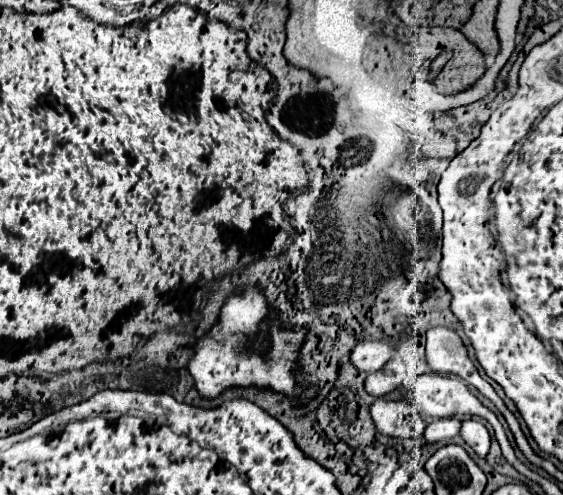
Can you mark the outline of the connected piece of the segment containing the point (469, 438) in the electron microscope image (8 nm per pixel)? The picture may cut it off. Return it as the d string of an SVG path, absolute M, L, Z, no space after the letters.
M464 420L462 422L462 430L460 430L462 438L476 450L476 454L480 458L484 458L490 450L490 432L488 428L482 424L482 422L476 422L476 420Z

